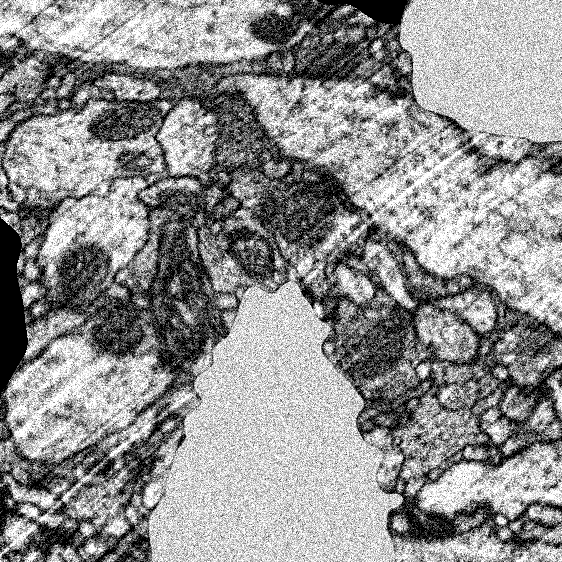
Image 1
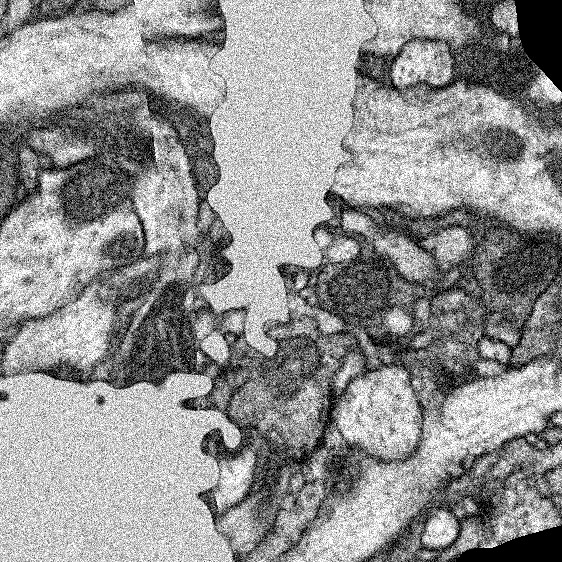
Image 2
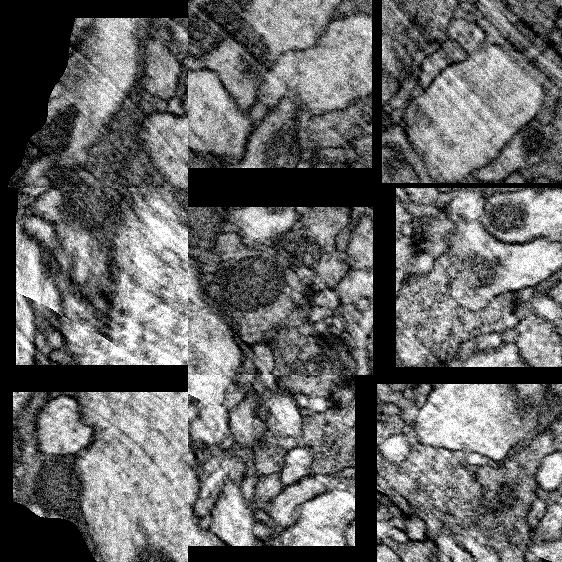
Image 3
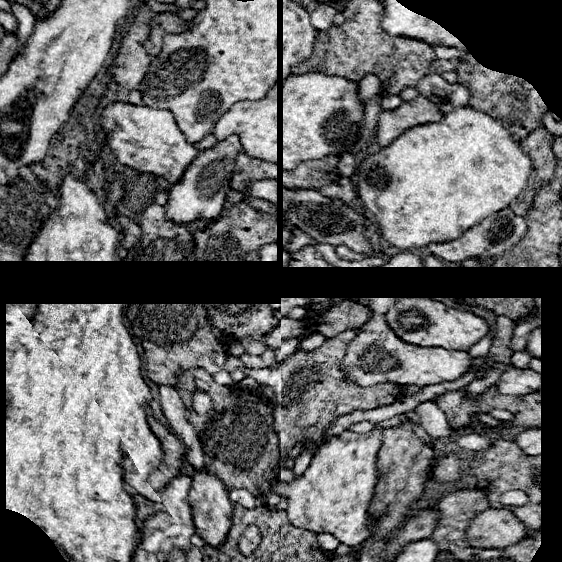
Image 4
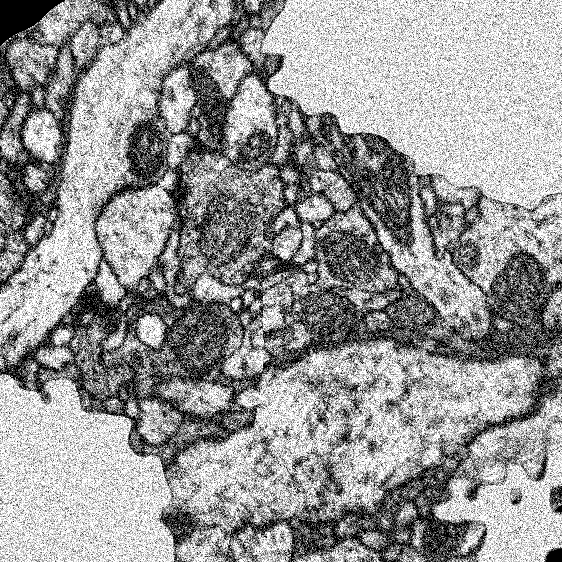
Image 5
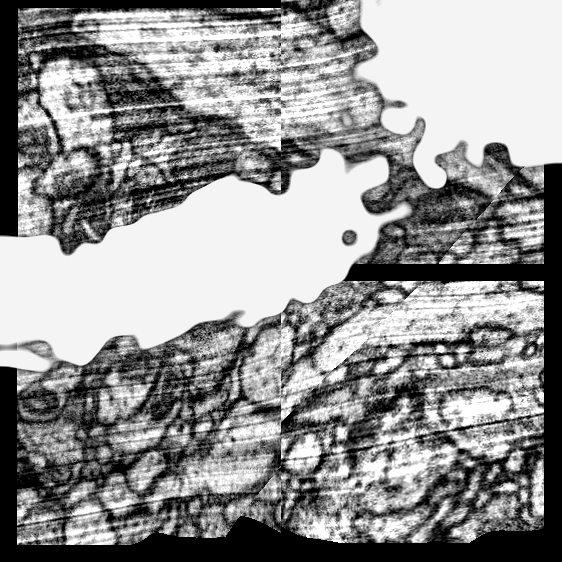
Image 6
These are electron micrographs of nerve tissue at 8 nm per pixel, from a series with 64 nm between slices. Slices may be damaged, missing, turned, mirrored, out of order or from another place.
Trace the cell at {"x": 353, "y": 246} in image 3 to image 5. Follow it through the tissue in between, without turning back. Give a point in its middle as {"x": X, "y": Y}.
{"x": 342, "y": 196}

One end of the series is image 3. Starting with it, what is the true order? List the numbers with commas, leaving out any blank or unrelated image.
3, 4, 1, 6, 2, 5

